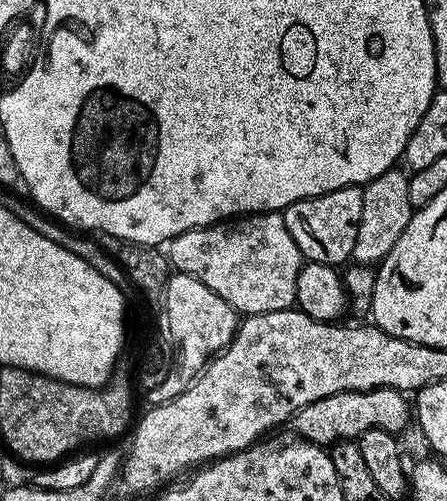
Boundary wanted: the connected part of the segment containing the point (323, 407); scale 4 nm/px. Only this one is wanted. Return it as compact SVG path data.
M367 389L366 391L346 391L338 395L326 395L318 403L310 403L297 411L292 418L291 428L296 428L295 436L315 445L331 447L338 441L358 439L371 429L385 429L397 435L410 425L410 401L398 389Z

